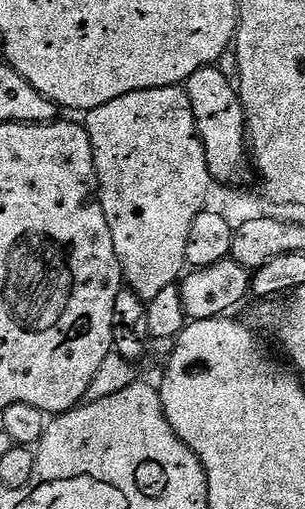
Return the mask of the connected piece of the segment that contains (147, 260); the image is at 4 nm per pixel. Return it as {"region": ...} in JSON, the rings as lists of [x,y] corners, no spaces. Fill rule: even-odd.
{"region":[[[177,85],[160,87],[159,89],[141,89],[132,91],[128,95],[120,95],[120,99],[112,99],[112,103],[104,103],[104,107],[96,107],[85,114],[84,124],[88,131],[88,139],[92,139],[92,155],[98,172],[98,197],[104,207],[104,215],[108,219],[108,227],[112,231],[112,243],[116,247],[116,255],[120,259],[120,267],[125,284],[139,297],[141,301],[156,299],[159,291],[164,287],[175,284],[187,272],[186,256],[188,255],[188,231],[192,231],[192,223],[196,215],[200,215],[207,208],[210,197],[212,178],[206,148],[198,134],[198,120],[194,117],[192,103],[188,99],[185,88]]]}

